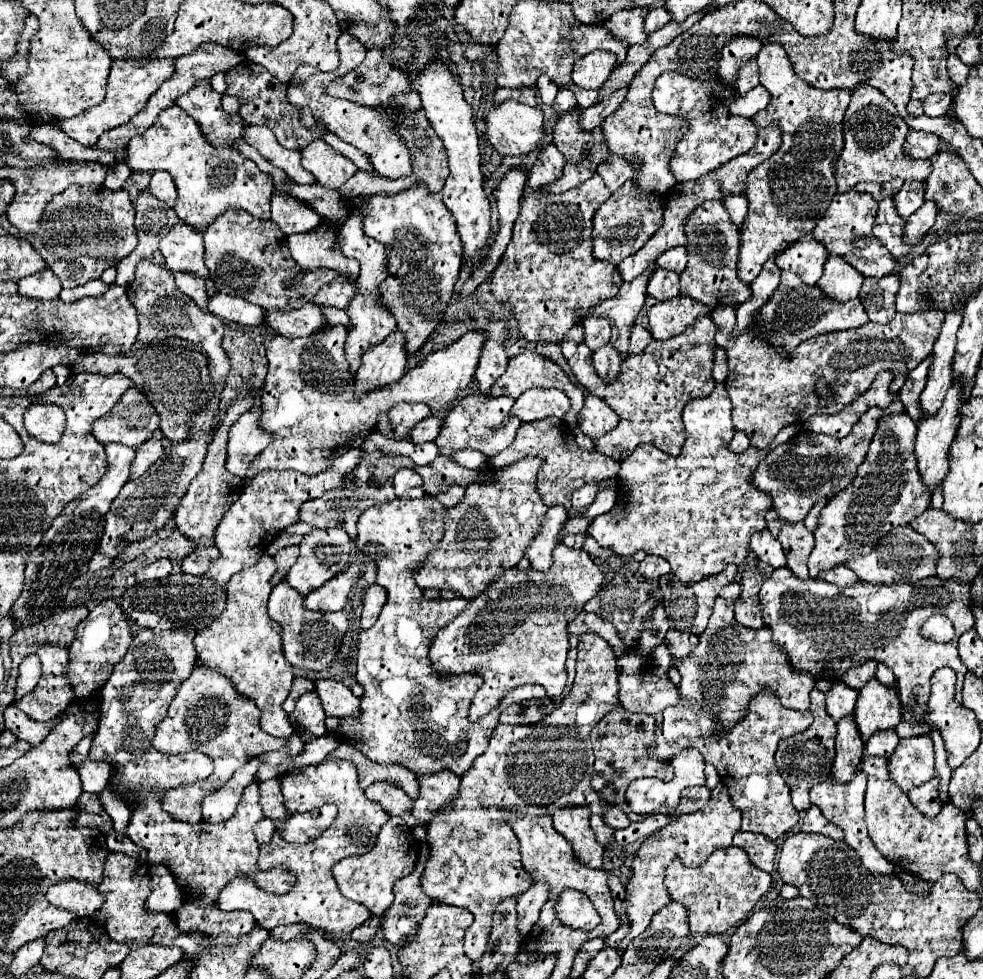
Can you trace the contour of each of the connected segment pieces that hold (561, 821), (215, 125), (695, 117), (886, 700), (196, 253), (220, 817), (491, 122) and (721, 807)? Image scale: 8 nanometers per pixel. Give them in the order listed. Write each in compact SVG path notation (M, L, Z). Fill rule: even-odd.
M565 807L553 813L553 825L575 849L575 857L591 869L599 869L603 847L589 827L589 807Z
M197 81L195 87L177 99L177 105L205 129L205 139L215 147L231 147L243 135L241 117L229 117L223 111L221 95L211 89L209 81Z
M669 71L661 75L653 89L653 103L657 111L669 115L683 115L689 119L689 131L677 143L673 159L669 163L669 171L677 181L699 179L705 173L717 169L719 165L735 159L741 153L747 153L757 139L757 127L751 119L729 115L729 103L737 97L733 87L719 77L709 81L693 81L685 75Z
M871 679L859 691L853 717L863 741L867 741L877 731L893 729L901 721L901 705L897 689L885 687L877 679Z
M179 221L169 235L163 239L161 253L165 255L167 269L171 271L193 271L199 277L207 279L207 293L215 295L213 283L209 283L209 273L203 265L203 233L195 227Z
M259 757L251 759L249 763L245 763L245 767L241 767L241 771L233 775L233 779L229 779L225 787L221 787L221 791L213 791L213 795L207 795L203 799L203 819L209 823L223 823L225 819L229 819L237 809L243 789L251 781L255 781L255 771L259 765Z
M517 101L493 107L487 117L487 139L499 155L525 155L543 137L543 111Z
M719 783L715 789L711 789L711 801L703 807L703 811L691 813L691 815L681 815L673 819L669 825L659 829L655 835L647 837L641 847L633 855L633 881L627 887L625 899L627 899L627 915L633 923L633 931L629 933L629 941L641 935L647 925L651 923L651 917L663 909L665 905L671 903L671 897L667 893L667 887L663 883L665 879L665 869L673 859L681 859L683 865L687 867L699 867L707 861L707 857L717 851L725 849L731 845L733 835L739 831L741 825L741 813L733 811L731 799L727 793L727 787Z

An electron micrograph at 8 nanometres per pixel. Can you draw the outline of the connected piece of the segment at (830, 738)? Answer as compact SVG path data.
M817 689L811 691L811 713L815 717L813 725L809 731L803 731L801 735L793 735L793 739L785 739L779 743L775 761L781 777L785 783L791 787L791 797L793 797L793 807L797 811L807 811L811 807L809 801L809 791L813 785L823 783L833 767L833 757L835 757L835 735L837 735L837 723L829 719L825 711L825 695Z

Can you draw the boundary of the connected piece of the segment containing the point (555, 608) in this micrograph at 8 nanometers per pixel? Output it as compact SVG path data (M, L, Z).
M561 543L555 547L553 559L555 563L547 573L519 571L515 567L501 575L489 591L471 599L469 607L433 639L433 667L439 673L453 675L477 671L485 677L485 685L501 681L495 683L497 703L509 689L527 683L543 685L549 697L559 697L567 683L565 625L597 595L605 575L585 551L567 549Z

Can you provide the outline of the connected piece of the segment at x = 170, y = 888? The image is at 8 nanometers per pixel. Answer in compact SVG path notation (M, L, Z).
M155 865L149 867L151 877L151 895L145 901L149 913L175 913L181 907L179 887L167 867Z

